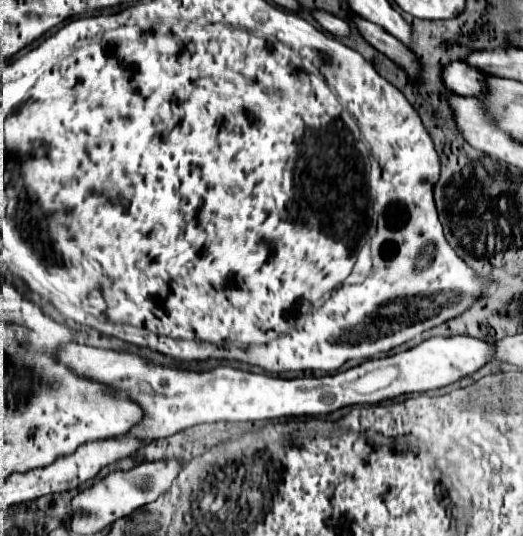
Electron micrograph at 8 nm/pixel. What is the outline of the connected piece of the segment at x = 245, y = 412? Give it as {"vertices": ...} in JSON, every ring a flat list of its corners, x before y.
{"vertices":[[473,336,429,338,407,352,367,360,345,372,319,378,277,378,271,374,239,370,227,364,217,364,211,370,187,370,183,366,155,364,131,352,93,348,85,344,65,344,59,348,57,358,69,368,75,368,75,372,95,376,95,380,115,384,115,388,123,388,127,396,135,396,135,400,143,404,147,420,143,420,143,424,131,432,155,432,157,440,203,422,257,422,283,416,319,416,343,406,377,404,401,394,437,390,475,374,479,368,491,362,493,354,495,346,491,342]]}

